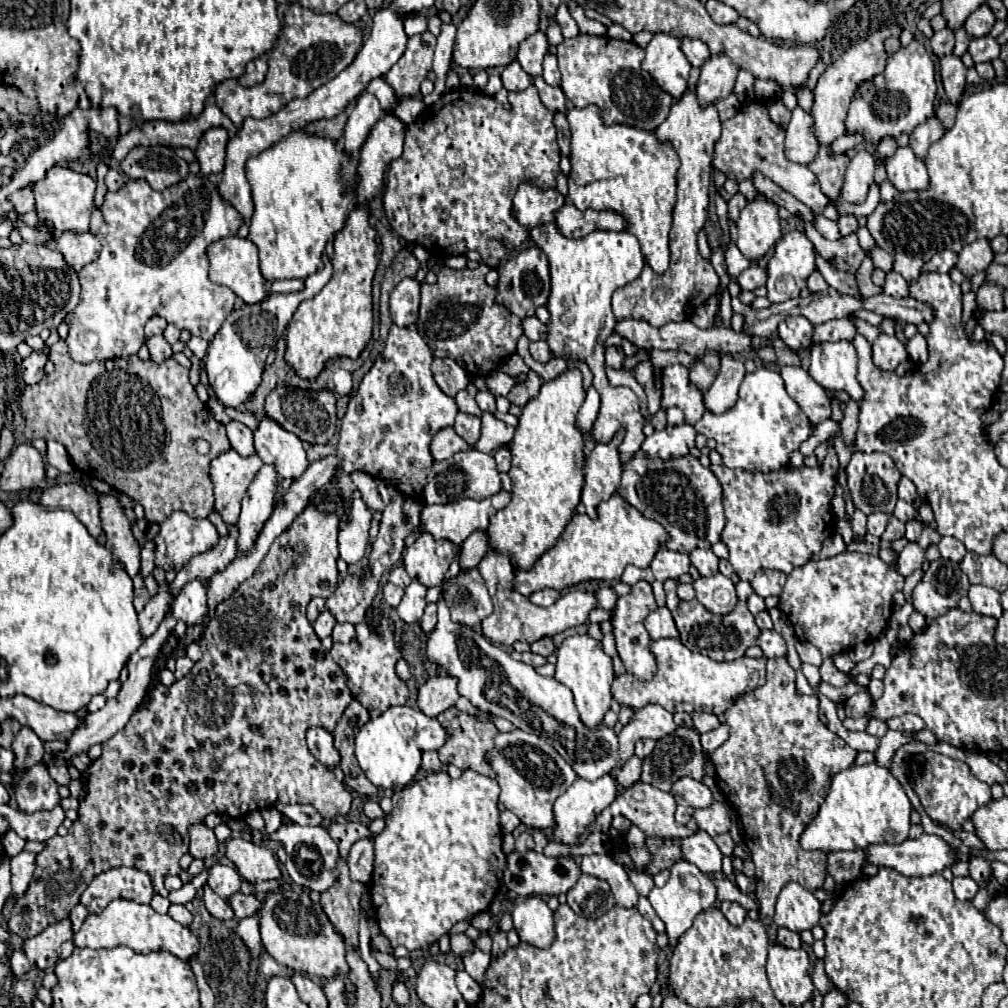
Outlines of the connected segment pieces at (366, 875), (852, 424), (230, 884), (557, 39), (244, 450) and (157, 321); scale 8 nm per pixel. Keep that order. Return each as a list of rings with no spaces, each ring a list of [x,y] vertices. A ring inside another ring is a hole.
[[[370,838],[358,840],[348,858],[348,868],[350,868],[350,878],[358,880],[362,884],[368,884],[372,880],[372,870],[374,870],[374,842]]]
[[[850,400],[844,408],[844,420],[840,424],[840,432],[846,446],[854,442],[854,434],[858,430],[858,412],[860,412],[860,404],[856,400]]]
[[[214,864],[208,868],[208,882],[206,882],[220,898],[232,896],[240,890],[242,878],[238,876],[238,872],[232,866],[224,866],[224,864]]]
[[[553,22],[546,30],[546,37],[551,45],[557,46],[563,42],[564,38],[560,26]]]
[[[226,422],[226,432],[228,432],[228,438],[230,438],[230,444],[232,448],[242,454],[242,456],[250,456],[254,454],[254,440],[252,440],[252,430],[248,426],[244,426],[242,422]]]
[[[154,316],[154,318],[150,318],[150,320],[146,322],[146,328],[144,328],[144,332],[146,332],[146,338],[150,338],[150,336],[154,336],[154,334],[162,334],[166,326],[168,326],[168,322],[166,322],[164,318],[160,318],[160,316]]]

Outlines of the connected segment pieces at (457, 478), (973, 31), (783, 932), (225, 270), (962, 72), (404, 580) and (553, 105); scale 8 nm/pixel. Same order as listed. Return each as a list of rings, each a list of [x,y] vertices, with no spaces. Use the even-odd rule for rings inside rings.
[[[468,448],[466,452],[458,452],[442,462],[434,462],[428,472],[428,484],[422,492],[424,504],[450,504],[462,498],[488,498],[502,490],[500,474],[492,454],[484,454],[476,448]]]
[[[982,4],[978,10],[974,10],[968,16],[964,26],[966,26],[966,32],[968,32],[970,38],[980,38],[980,36],[986,36],[992,30],[994,22],[996,22],[994,12],[990,10],[988,4]]]
[[[780,928],[776,940],[778,940],[778,944],[786,944],[788,948],[800,948],[802,946],[800,932],[794,932],[794,930],[788,930],[788,928]]]
[[[238,236],[218,240],[218,242],[210,244],[208,258],[210,258],[210,280],[220,284],[220,286],[228,286],[246,304],[258,304],[268,296],[266,280],[260,272],[258,248],[250,240],[244,240],[244,238],[238,238]]]
[[[954,54],[940,58],[940,76],[950,102],[958,102],[966,84],[966,66]]]
[[[398,564],[398,566],[394,566],[392,568],[392,572],[390,572],[390,582],[394,582],[396,586],[402,586],[402,588],[406,588],[408,584],[410,584],[410,576],[408,576],[408,572],[404,570],[404,566],[402,564]]]
[[[542,80],[542,104],[550,110],[550,112],[566,112],[566,98],[560,86],[550,86]]]

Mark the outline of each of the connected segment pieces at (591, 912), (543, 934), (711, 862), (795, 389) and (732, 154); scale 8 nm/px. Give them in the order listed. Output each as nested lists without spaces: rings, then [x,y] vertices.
[[[582,874],[576,886],[568,892],[568,906],[584,918],[598,918],[614,906],[614,896],[604,880]]]
[[[530,896],[518,902],[512,910],[514,928],[522,942],[536,948],[548,948],[554,942],[552,910],[540,896]]]
[[[698,830],[694,836],[680,838],[680,844],[684,860],[696,864],[704,874],[722,872],[722,852],[706,832]]]
[[[780,366],[778,374],[784,380],[786,392],[802,408],[812,424],[820,424],[832,416],[830,398],[826,390],[810,378],[802,366]]]
[[[758,100],[748,102],[740,108],[740,112],[734,118],[722,122],[722,136],[716,142],[712,166],[714,170],[724,172],[726,178],[736,180],[736,182],[750,180],[754,172],[760,172],[766,178],[770,178],[774,184],[778,184],[782,190],[790,192],[794,198],[804,202],[808,208],[822,214],[824,206],[828,206],[830,200],[822,194],[816,182],[816,176],[804,164],[794,164],[786,158],[784,136],[786,136],[784,128],[780,128],[778,124],[770,120],[768,106],[764,102],[758,102]]]

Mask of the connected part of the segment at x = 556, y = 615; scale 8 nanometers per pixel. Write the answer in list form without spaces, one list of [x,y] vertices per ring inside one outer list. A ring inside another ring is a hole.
[[[492,548],[480,560],[478,570],[480,570],[480,576],[484,578],[484,582],[488,586],[488,592],[492,596],[492,600],[494,600],[494,612],[482,622],[482,634],[494,644],[512,646],[516,640],[532,644],[532,642],[536,642],[536,640],[540,640],[544,636],[554,636],[554,634],[558,634],[558,632],[562,632],[566,628],[584,624],[588,620],[588,614],[594,608],[598,608],[596,594],[586,592],[586,590],[570,590],[568,594],[564,594],[560,600],[556,600],[548,608],[532,604],[528,598],[524,598],[522,594],[518,594],[518,592],[514,592],[510,588],[512,574],[514,574],[510,558],[506,554],[502,554],[502,552],[492,550]]]

